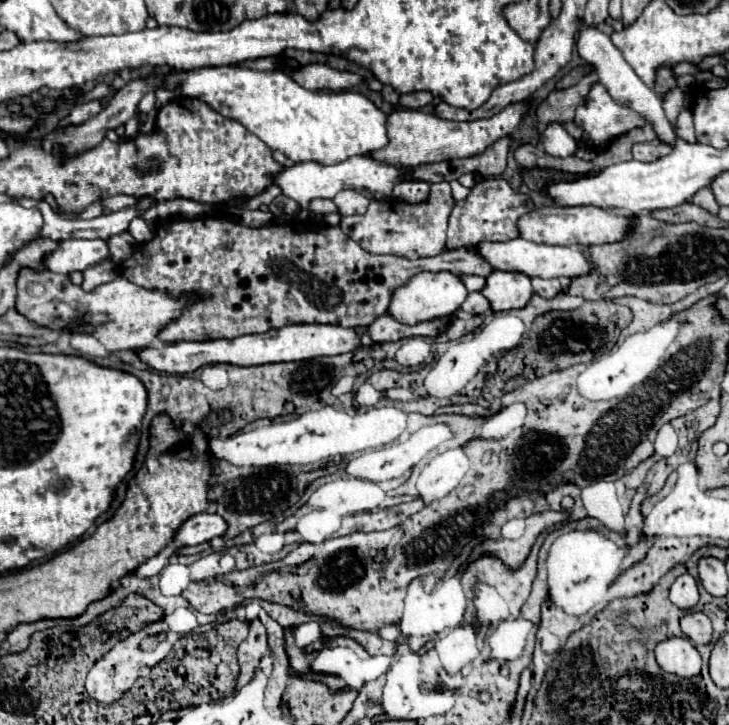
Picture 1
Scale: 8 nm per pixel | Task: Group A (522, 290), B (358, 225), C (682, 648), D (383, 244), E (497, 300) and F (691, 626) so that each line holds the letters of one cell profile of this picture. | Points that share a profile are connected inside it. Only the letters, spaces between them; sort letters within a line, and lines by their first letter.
A E
B D
C
F

